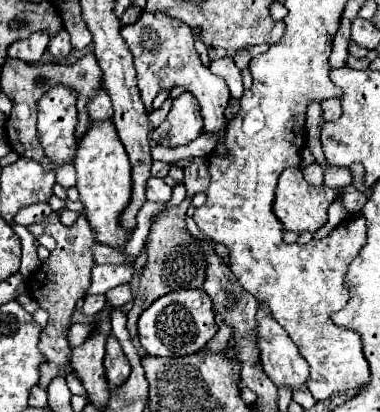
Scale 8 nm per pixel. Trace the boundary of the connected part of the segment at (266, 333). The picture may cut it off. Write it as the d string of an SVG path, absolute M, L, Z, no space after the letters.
M259 300L259 350L261 350L261 362L265 374L277 384L277 386L289 386L291 390L299 386L307 386L307 362L299 356L295 344L289 340L287 332L271 318L271 312L267 306Z

